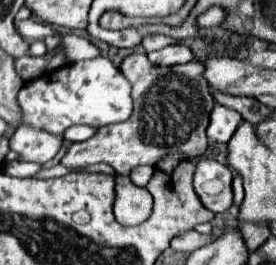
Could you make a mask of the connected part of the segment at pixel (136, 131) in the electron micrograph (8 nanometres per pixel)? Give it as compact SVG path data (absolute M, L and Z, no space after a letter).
M130 54L120 62L120 72L132 86L134 110L128 120L102 126L86 142L70 146L62 164L68 168L82 168L90 164L110 164L118 174L130 174L140 164L156 166L166 154L182 154L186 158L200 158L208 146L208 116L214 106L212 90L202 78L202 64L188 62L178 66L152 66L146 54Z

